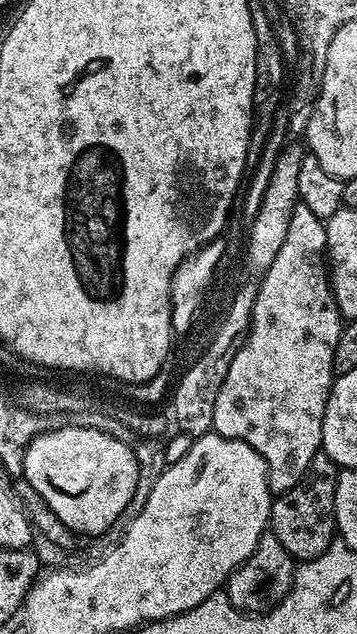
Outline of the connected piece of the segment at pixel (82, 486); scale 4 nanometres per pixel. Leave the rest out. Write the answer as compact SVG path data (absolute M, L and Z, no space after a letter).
M101 426L92 428L62 428L46 431L34 438L24 453L23 473L21 478L25 486L35 491L45 502L50 511L54 511L64 526L75 536L105 536L116 517L127 508L128 501L136 493L136 483L140 476L135 448L124 440L101 431Z

